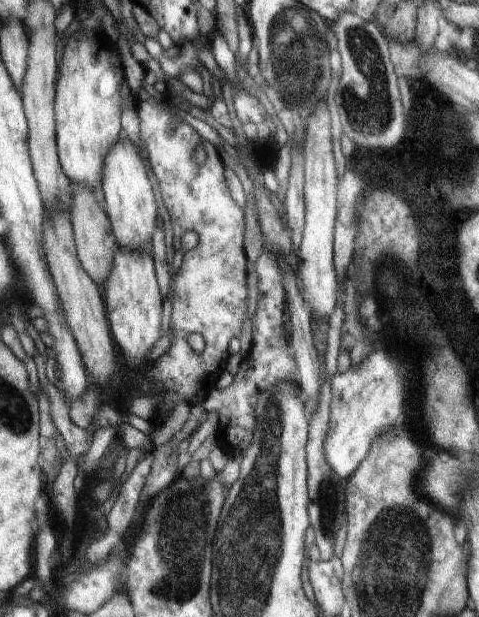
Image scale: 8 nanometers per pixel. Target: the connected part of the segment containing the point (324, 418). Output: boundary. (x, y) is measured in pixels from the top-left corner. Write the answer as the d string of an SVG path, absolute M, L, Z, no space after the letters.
M323 372L323 390L321 390L321 402L313 418L311 426L311 438L309 438L309 484L311 484L311 518L313 518L313 528L315 528L315 544L321 550L323 560L333 560L335 558L335 542L337 542L337 530L341 528L343 516L347 518L347 508L349 508L349 484L351 478L341 476L333 464L329 462L327 456L327 440L329 432L333 430L333 398L335 398L335 384L333 378Z

